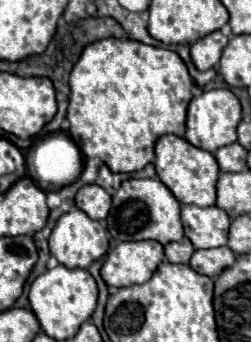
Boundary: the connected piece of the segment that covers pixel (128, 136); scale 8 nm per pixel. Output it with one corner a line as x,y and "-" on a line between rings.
100,39
90,43
70,73
68,121
70,137
76,141
84,157
98,157
114,173
132,173
154,161
154,143
158,137
172,133
184,137
186,109
192,99
192,77
178,53
152,47
132,39

